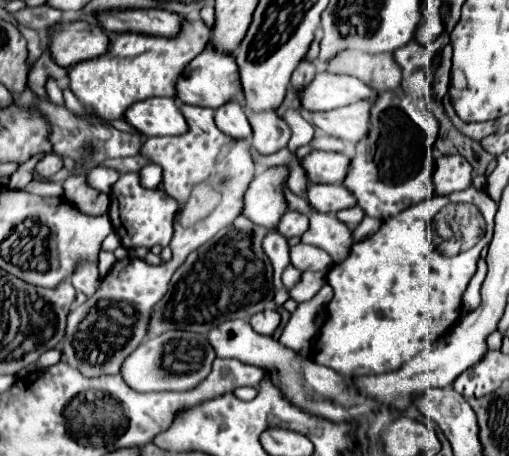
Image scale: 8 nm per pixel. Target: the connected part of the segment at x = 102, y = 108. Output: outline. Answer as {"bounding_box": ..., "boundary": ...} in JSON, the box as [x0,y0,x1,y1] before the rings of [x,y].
{"bounding_box":[68,20,210,124],"boundary":[[[186,20],[182,32],[176,38],[126,32],[112,42],[108,54],[76,64],[68,74],[68,88],[100,124],[108,124],[112,120],[124,118],[124,112],[134,102],[152,96],[174,96],[180,72],[184,72],[188,62],[194,60],[208,42],[210,30],[202,20]]]}

